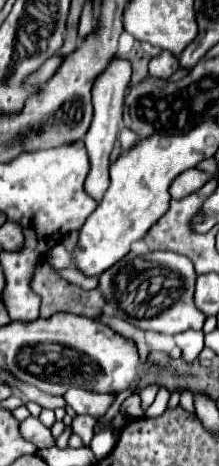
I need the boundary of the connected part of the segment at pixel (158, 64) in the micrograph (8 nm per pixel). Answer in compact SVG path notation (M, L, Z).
M161 51L149 61L149 75L155 79L169 79L179 69L177 59L169 51Z

